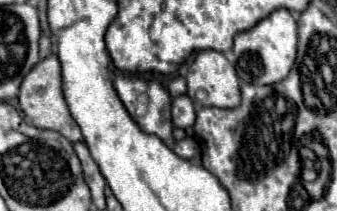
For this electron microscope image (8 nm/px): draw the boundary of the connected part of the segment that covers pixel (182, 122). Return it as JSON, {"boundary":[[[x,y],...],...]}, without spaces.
{"boundary":[[[186,94],[178,96],[178,98],[172,102],[172,124],[174,124],[176,128],[186,130],[186,128],[190,128],[190,126],[194,124],[194,120],[196,120],[196,114],[194,114],[194,104],[192,104],[192,100],[190,100]]]}

